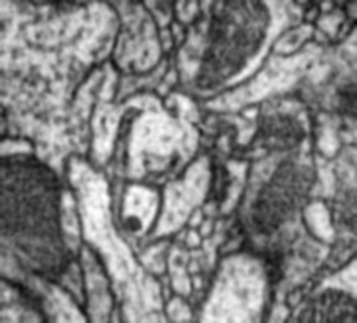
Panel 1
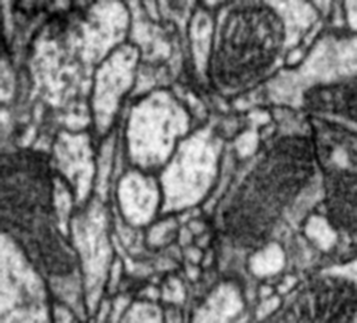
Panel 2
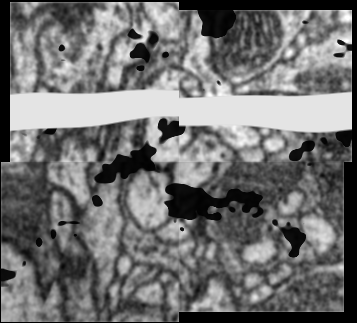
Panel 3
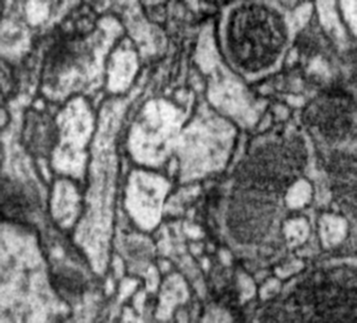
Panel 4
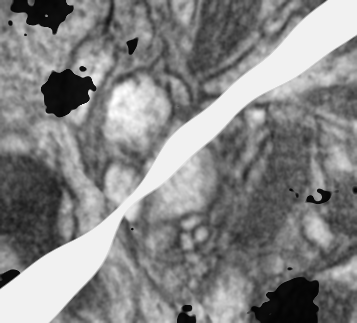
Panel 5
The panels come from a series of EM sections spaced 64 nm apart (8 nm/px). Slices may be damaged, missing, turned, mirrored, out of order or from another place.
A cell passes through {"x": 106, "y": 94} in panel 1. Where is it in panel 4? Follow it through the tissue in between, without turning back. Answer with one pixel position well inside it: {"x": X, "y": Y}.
{"x": 124, "y": 63}

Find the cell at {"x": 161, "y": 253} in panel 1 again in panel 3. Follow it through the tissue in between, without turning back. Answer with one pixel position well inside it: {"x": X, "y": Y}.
{"x": 174, "y": 232}

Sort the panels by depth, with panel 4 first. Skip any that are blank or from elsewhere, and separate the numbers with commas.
4, 3, 2, 5, 1

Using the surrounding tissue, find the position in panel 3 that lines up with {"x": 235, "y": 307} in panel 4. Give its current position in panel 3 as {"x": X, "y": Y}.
{"x": 225, "y": 305}

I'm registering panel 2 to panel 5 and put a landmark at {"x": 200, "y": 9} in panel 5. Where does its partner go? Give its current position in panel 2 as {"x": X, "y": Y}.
{"x": 219, "y": 30}

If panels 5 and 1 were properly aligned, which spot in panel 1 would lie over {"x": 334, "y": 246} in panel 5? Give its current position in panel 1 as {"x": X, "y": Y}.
{"x": 343, "y": 247}

